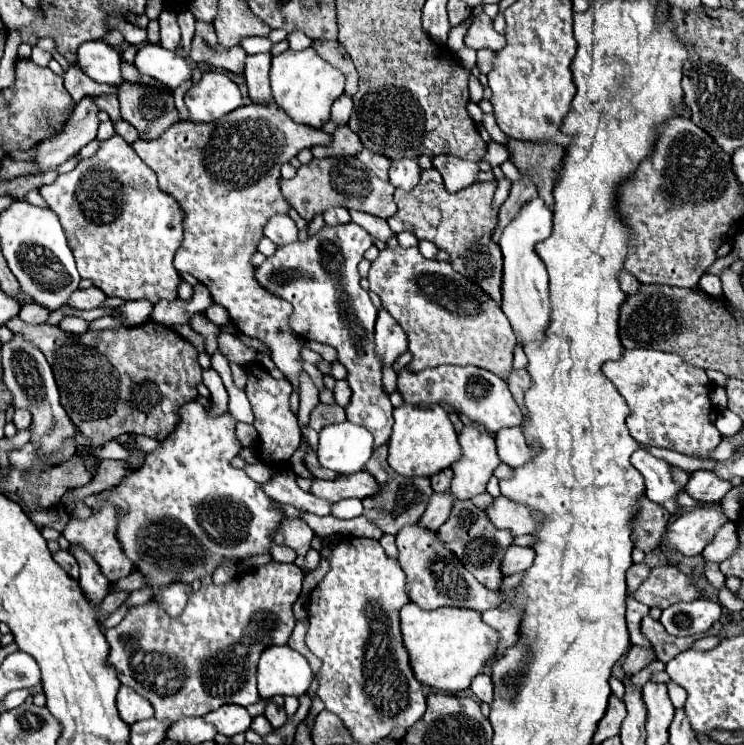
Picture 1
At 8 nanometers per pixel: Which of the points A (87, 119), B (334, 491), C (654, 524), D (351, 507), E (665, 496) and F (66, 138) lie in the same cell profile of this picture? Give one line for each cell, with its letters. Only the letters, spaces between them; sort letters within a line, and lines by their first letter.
A F
B
C
D
E

